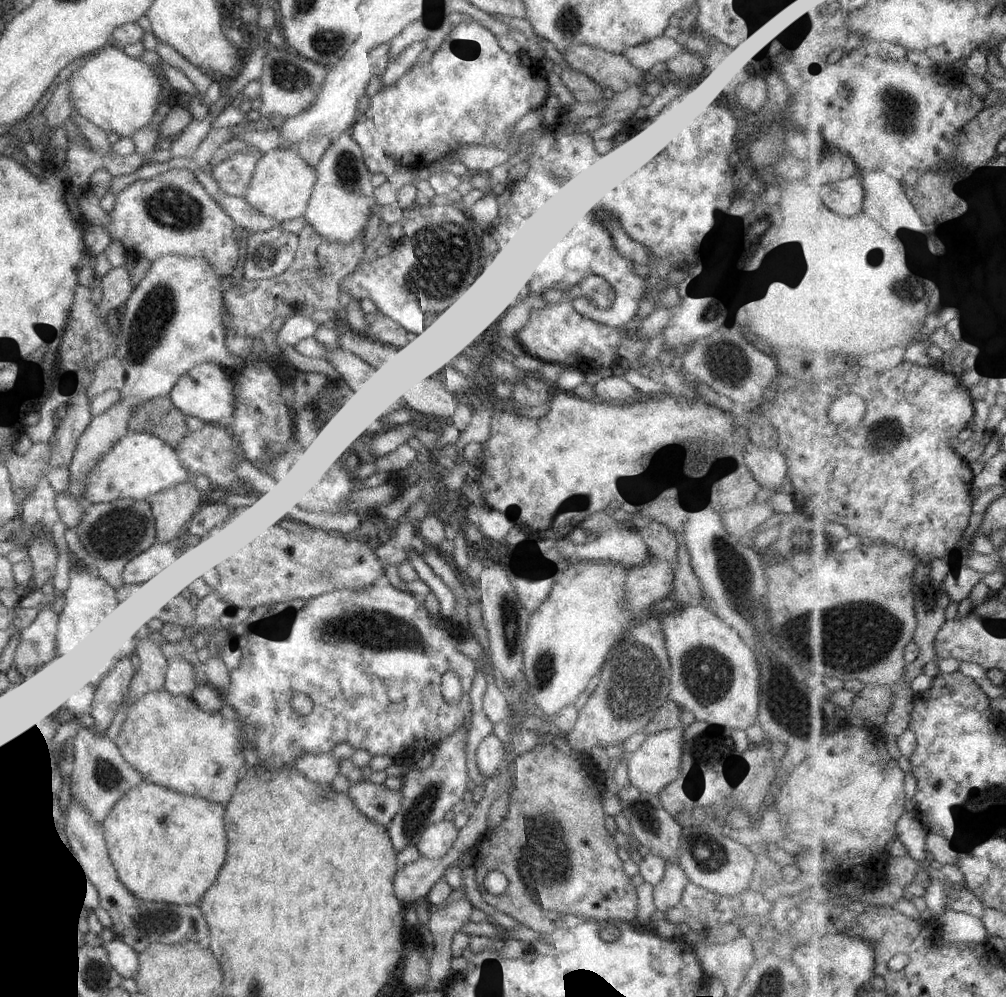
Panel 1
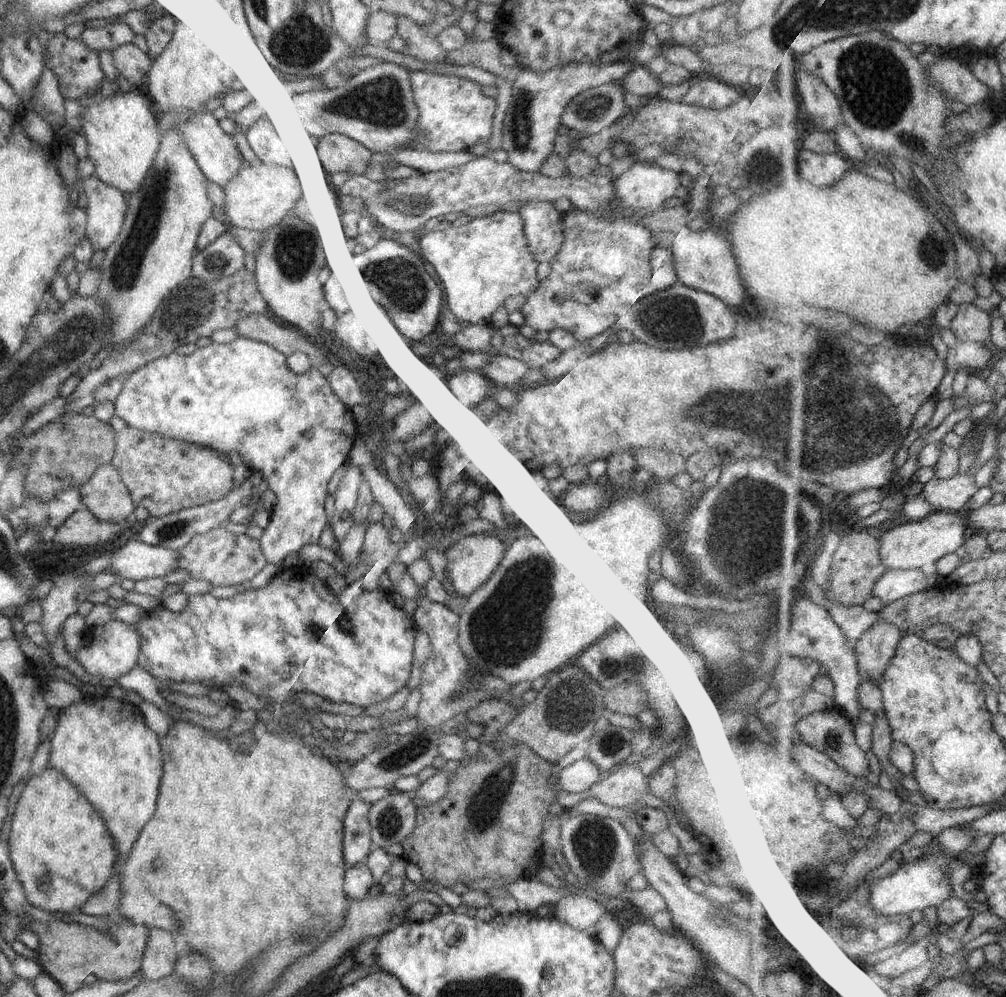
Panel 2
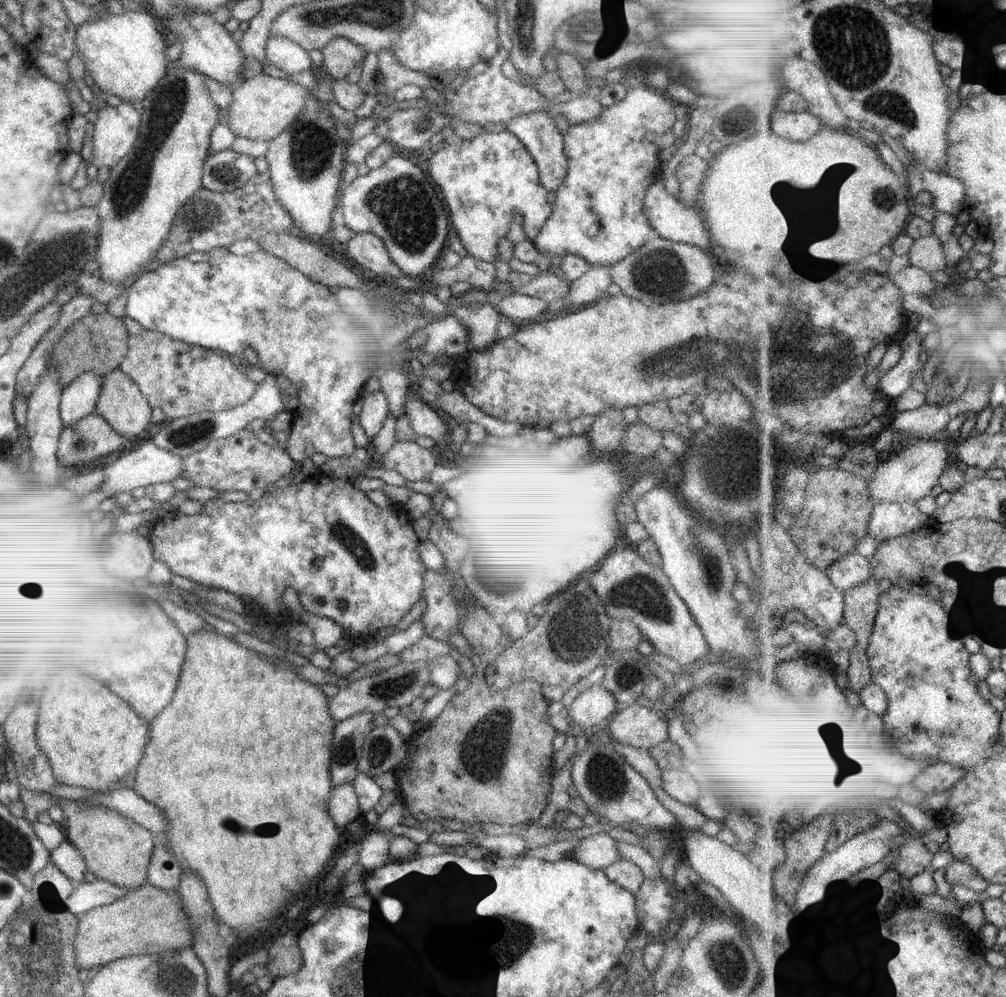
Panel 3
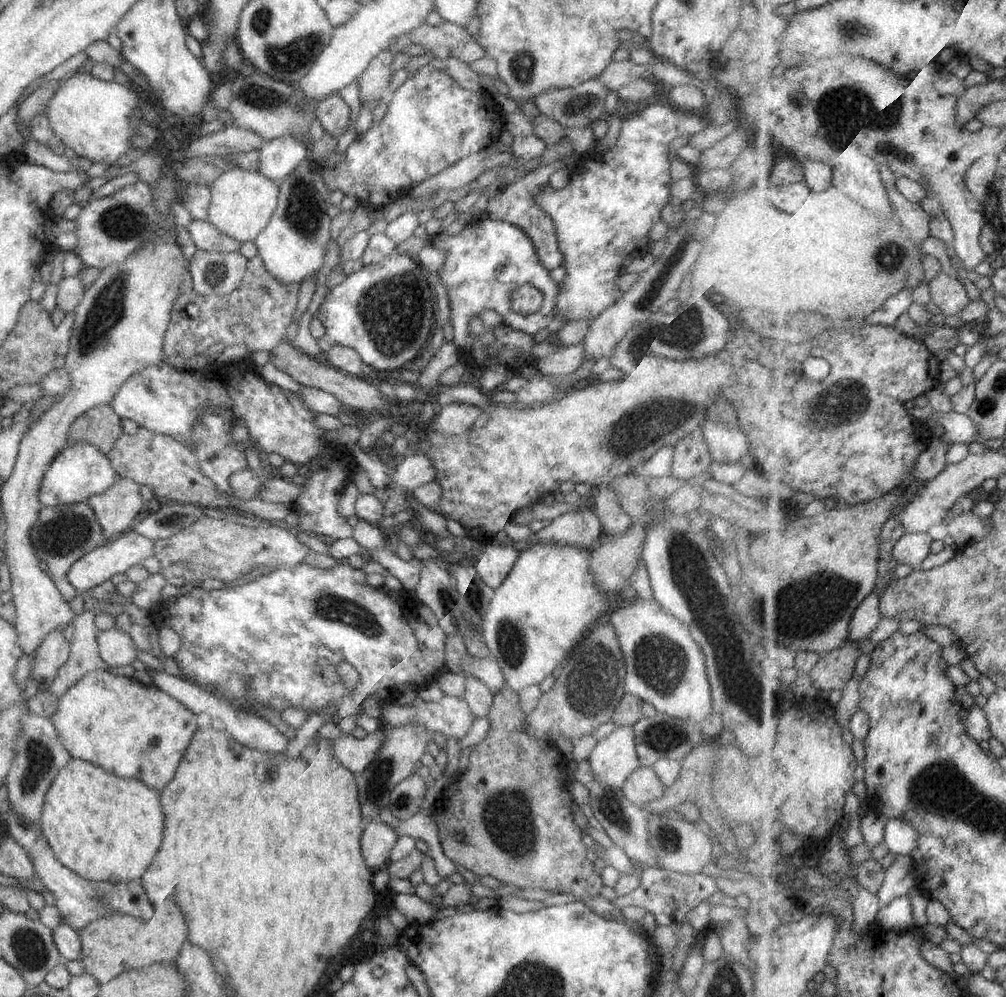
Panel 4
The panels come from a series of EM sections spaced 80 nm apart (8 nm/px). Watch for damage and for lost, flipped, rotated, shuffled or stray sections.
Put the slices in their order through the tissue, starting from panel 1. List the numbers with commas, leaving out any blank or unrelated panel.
1, 4, 3, 2

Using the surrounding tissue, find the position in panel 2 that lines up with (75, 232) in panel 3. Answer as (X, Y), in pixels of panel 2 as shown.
(65, 332)

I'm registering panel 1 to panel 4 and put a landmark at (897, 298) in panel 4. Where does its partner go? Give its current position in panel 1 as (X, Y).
(931, 329)

